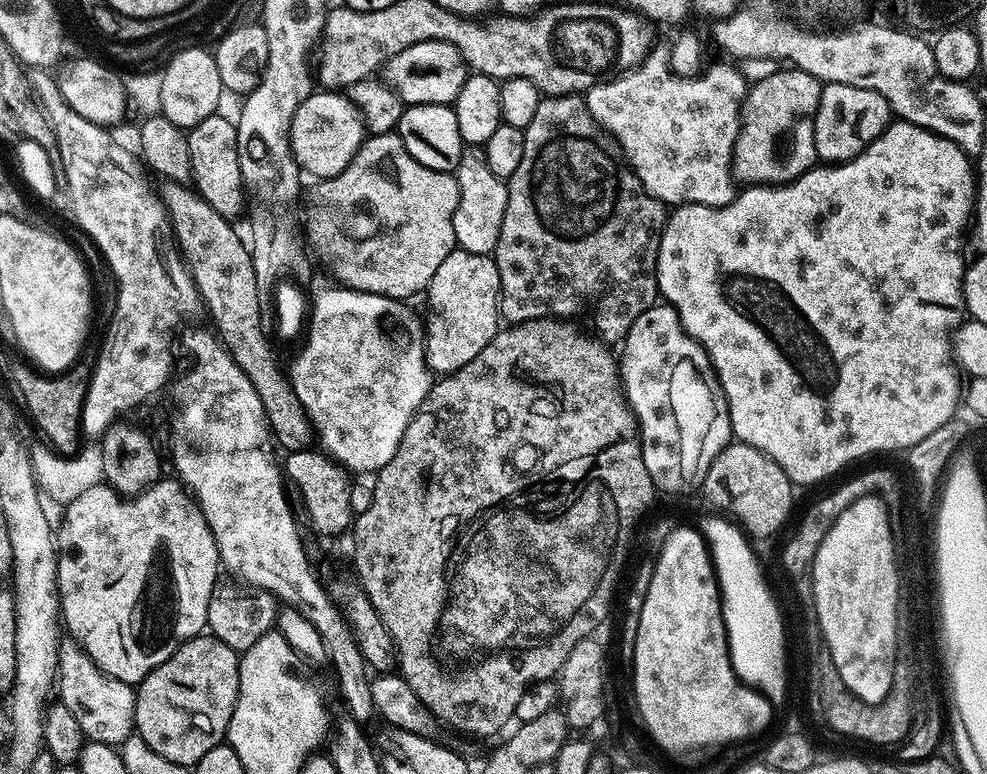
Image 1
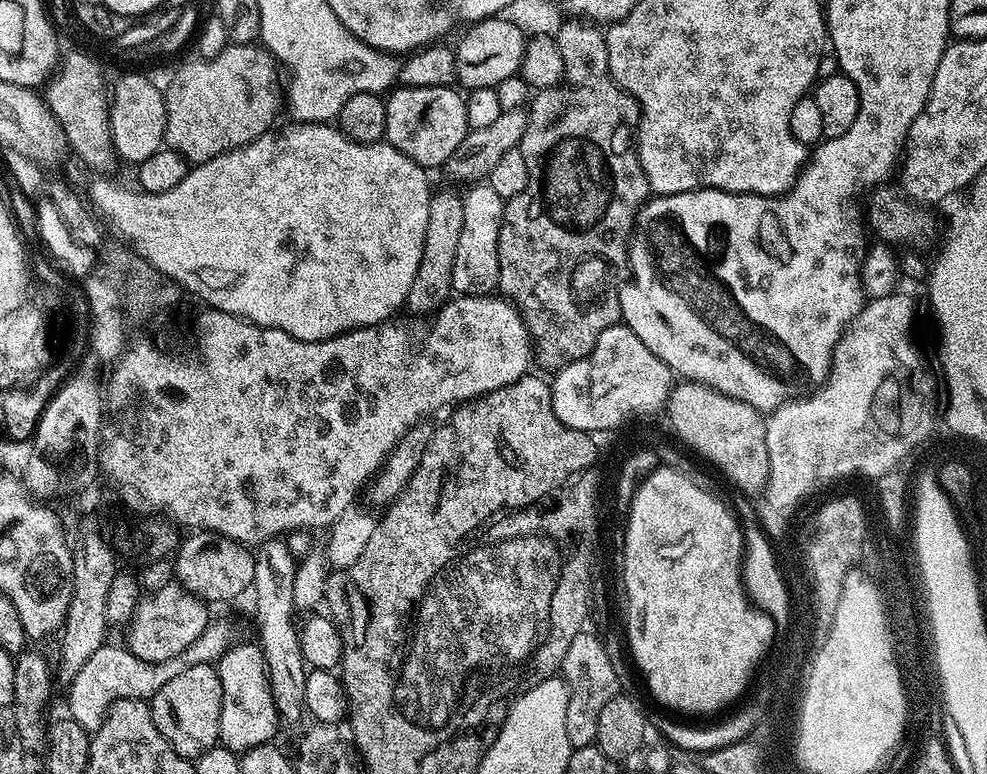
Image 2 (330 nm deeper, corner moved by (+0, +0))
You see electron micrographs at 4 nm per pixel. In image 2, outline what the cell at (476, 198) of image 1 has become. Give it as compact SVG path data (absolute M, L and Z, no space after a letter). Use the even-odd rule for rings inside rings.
M476 182L469 192L463 193L462 234L458 237L458 254L454 258L452 271L452 291L461 296L486 296L497 291L500 282L500 267L498 266L498 246L500 245L500 227L504 225L504 206L506 201L498 198L494 190L486 182Z

